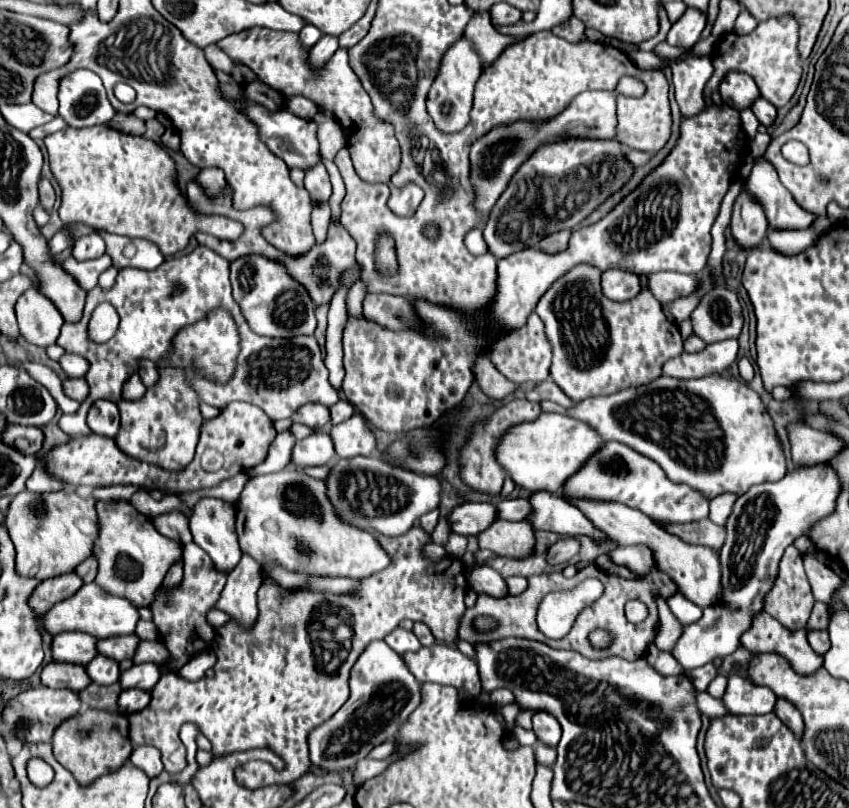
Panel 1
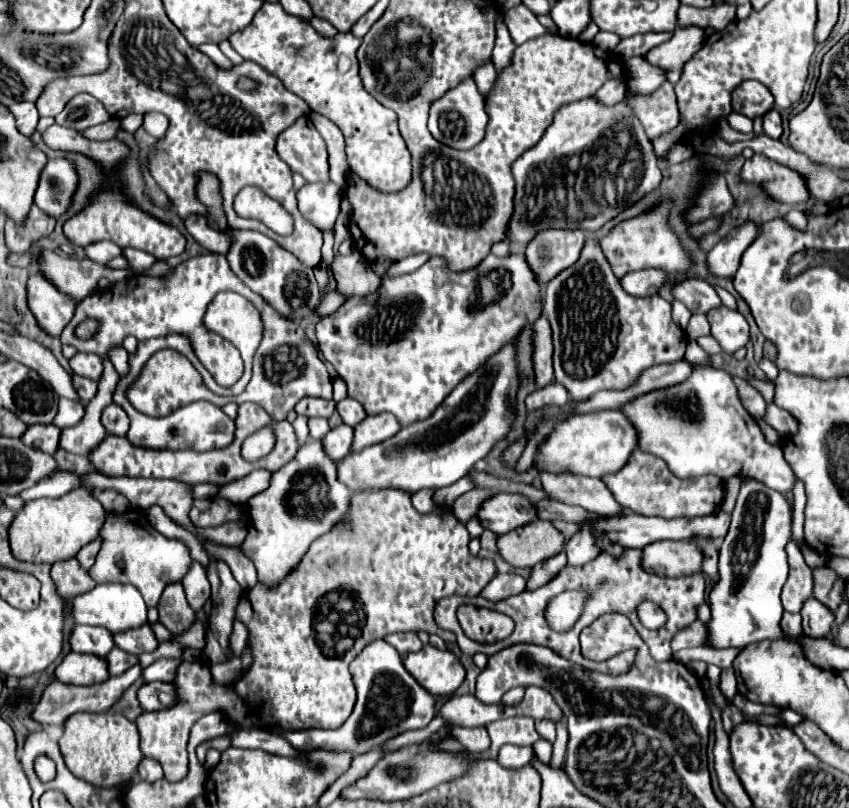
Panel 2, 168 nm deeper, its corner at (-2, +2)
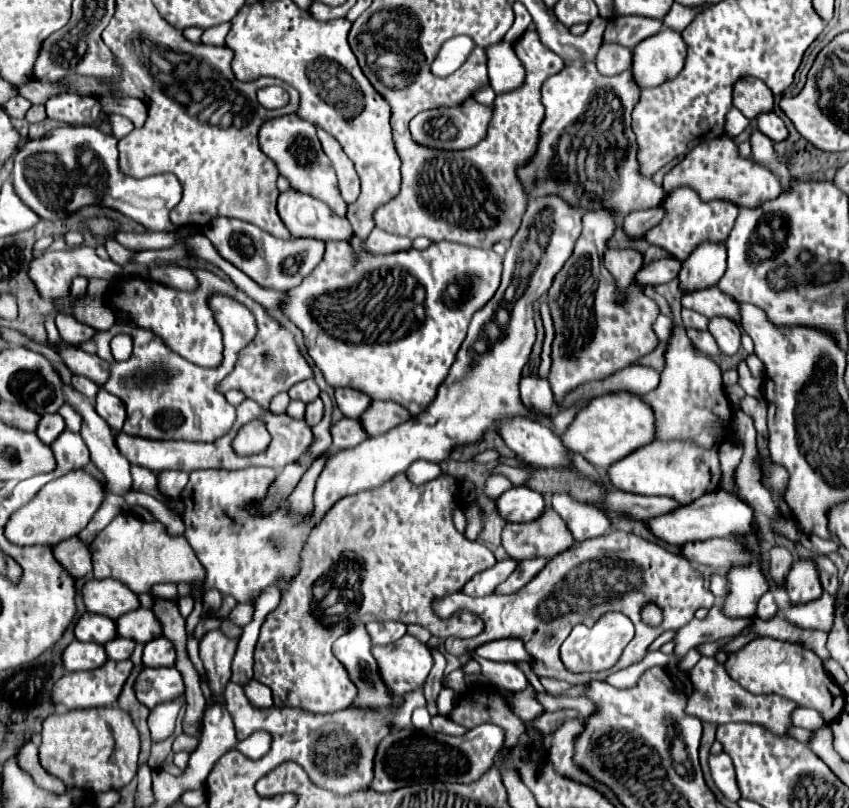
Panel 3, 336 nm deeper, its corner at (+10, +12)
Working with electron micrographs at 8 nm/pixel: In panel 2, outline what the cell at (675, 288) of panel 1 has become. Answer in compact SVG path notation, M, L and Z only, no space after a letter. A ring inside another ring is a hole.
M684 278L682 282L672 284L672 296L674 300L686 304L692 314L706 314L710 308L720 306L720 298L714 288L700 278Z

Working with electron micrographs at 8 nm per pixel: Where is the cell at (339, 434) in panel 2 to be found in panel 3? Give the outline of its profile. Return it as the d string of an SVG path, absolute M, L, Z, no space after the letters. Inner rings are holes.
M342 418L340 422L332 424L332 448L334 450L342 450L342 448L354 448L358 446L362 440L370 438L370 434L362 428L360 420L352 420L352 418Z

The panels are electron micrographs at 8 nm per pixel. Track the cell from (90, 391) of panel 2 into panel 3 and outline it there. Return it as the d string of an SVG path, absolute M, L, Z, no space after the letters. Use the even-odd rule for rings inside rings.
M72 376L72 384L74 384L74 388L76 388L80 394L88 396L90 400L94 400L96 394L98 394L98 390L100 390L100 386L96 386L96 384L94 384L90 378L86 378L86 376Z

